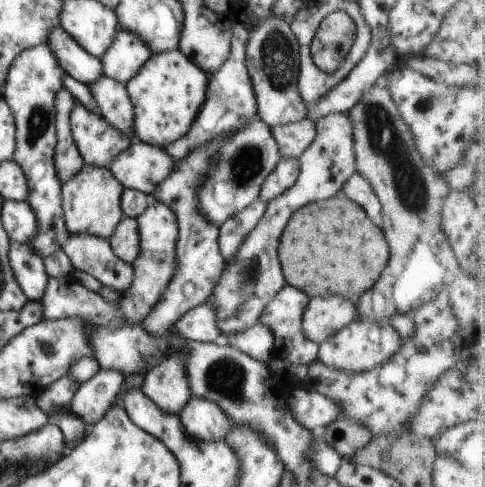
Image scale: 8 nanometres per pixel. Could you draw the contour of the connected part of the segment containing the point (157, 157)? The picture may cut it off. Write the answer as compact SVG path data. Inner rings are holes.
M135 139L108 168L124 188L151 195L157 184L173 172L173 166L174 158L166 150Z

